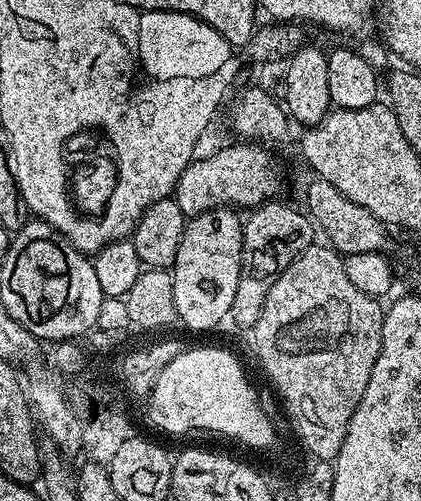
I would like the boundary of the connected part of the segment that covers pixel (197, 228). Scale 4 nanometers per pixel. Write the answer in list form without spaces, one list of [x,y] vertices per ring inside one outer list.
[[[219,207],[209,209],[199,217],[189,218],[180,251],[172,266],[174,290],[176,291],[176,311],[178,321],[186,323],[190,329],[214,329],[230,315],[230,297],[236,295],[238,267],[240,264],[240,217],[233,208]]]

